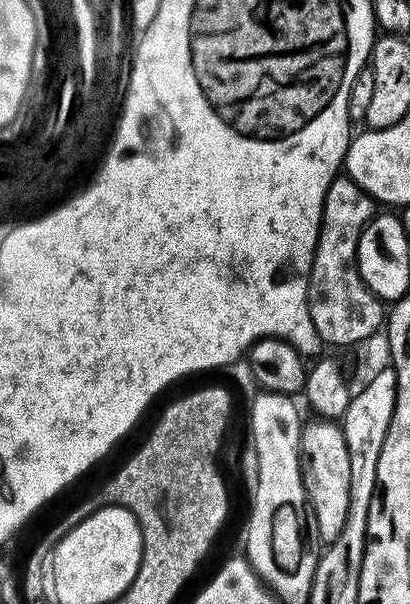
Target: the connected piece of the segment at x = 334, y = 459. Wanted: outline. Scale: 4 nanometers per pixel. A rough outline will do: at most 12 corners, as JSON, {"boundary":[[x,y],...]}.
{"boundary":[[338,422],[303,423],[299,468],[324,544],[345,529],[349,449]]}

